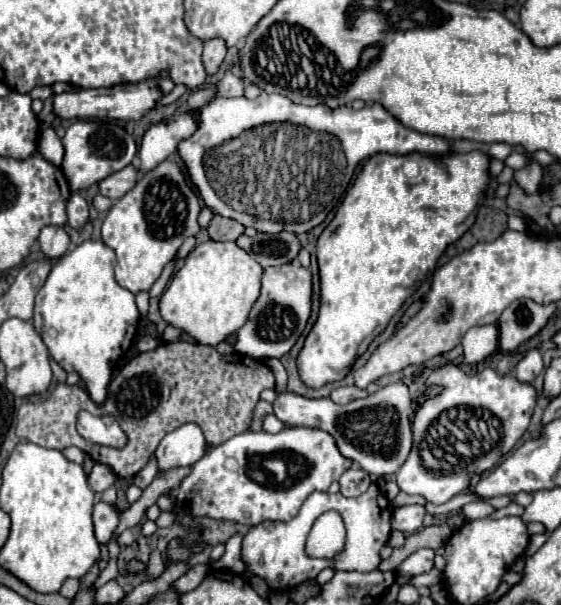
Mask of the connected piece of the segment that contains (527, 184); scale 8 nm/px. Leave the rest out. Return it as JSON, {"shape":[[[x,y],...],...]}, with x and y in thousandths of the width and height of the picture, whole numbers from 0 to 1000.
{"shape":[[[947,264],[936,278],[929,278],[929,281],[918,284],[922,304],[925,304],[939,321],[957,317],[961,301],[964,301],[964,291],[968,291],[968,278],[964,278],[964,271],[961,271],[957,264]]]}

